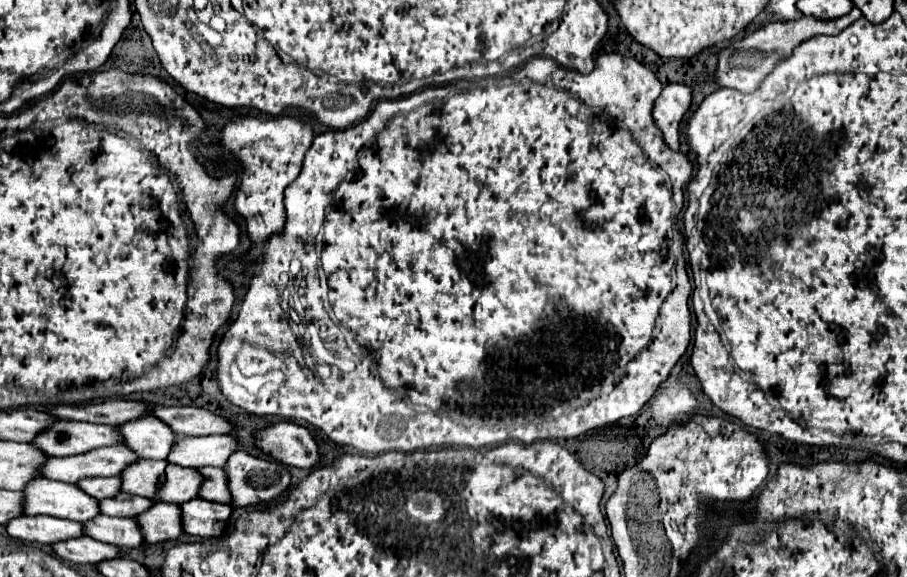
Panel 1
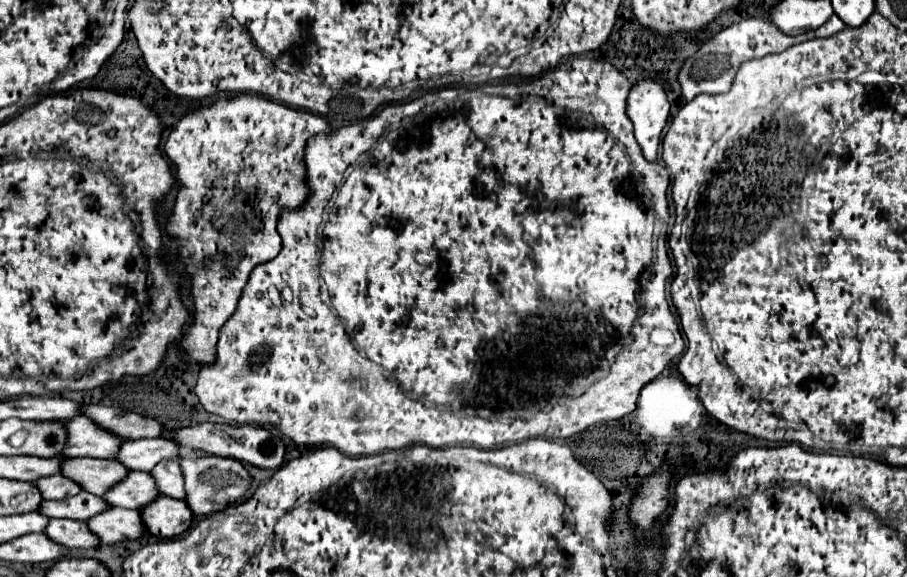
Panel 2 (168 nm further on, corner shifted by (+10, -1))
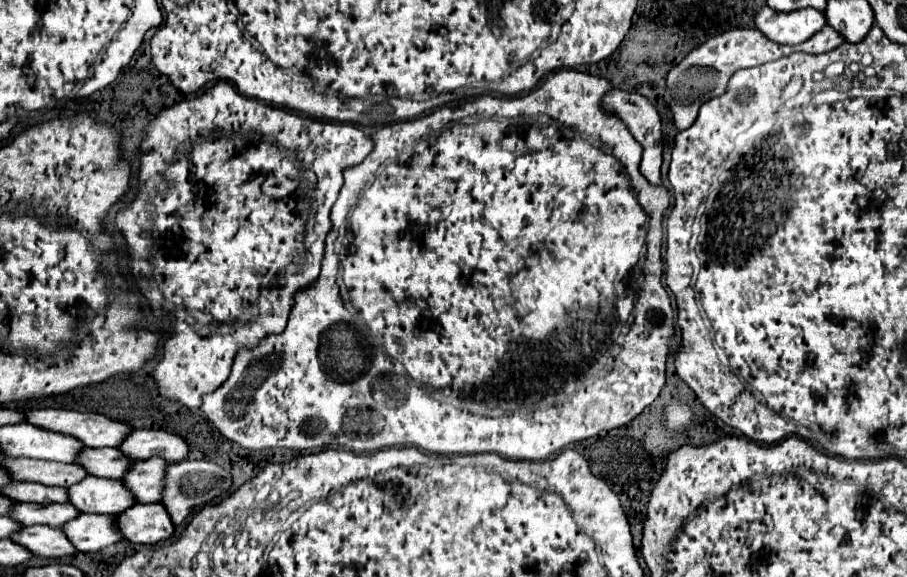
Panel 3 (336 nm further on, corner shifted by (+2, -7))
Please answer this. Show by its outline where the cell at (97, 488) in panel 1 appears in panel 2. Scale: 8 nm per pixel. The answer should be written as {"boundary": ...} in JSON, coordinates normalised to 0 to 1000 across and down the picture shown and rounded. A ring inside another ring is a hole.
{"boundary":[[[68,823],[49,827],[40,841],[42,841],[49,865],[71,865],[71,861],[79,861],[90,851],[90,844],[84,834],[68,827]]]}

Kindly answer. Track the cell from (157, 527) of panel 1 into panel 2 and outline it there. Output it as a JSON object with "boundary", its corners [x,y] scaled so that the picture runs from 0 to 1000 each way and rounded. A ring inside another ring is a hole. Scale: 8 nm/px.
{"boundary":[[[123,879],[97,899],[97,913],[110,931],[112,941],[135,941],[141,934],[157,934],[159,927],[163,927],[154,886],[150,882]]]}

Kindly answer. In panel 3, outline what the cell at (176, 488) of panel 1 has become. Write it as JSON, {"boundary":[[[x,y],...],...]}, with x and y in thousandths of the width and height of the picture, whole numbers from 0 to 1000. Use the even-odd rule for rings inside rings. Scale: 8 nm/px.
{"boundary":[[[93,827],[88,837],[82,837],[75,851],[75,872],[82,875],[88,889],[110,889],[110,893],[132,893],[141,879],[146,879],[150,868],[146,854],[130,837],[128,830],[108,830],[108,827]]]}

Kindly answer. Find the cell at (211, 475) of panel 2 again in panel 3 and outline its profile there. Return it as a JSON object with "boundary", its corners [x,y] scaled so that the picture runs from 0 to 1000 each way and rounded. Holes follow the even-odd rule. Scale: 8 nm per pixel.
{"boundary":[[[203,795],[198,802],[185,806],[183,827],[181,827],[181,865],[176,872],[181,872],[190,906],[198,910],[216,879],[229,875],[236,861],[254,847],[254,841],[256,841],[256,827],[249,813],[236,802],[229,802],[229,799],[205,799]]]}

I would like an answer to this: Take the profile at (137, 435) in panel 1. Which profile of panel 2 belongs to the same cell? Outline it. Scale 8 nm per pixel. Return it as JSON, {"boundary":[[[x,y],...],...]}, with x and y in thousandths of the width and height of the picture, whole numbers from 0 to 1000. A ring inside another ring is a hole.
{"boundary":[[[82,723],[77,730],[73,730],[73,744],[75,744],[75,768],[71,778],[73,792],[110,792],[110,795],[126,795],[128,785],[132,782],[132,771],[137,764],[132,764],[130,757],[123,757],[123,750],[119,750],[117,744],[110,744],[110,737],[106,737],[99,723]]]}

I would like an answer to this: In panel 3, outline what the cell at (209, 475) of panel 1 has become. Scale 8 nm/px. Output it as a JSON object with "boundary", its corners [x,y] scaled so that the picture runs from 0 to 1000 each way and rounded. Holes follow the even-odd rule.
{"boundary":[[[176,792],[148,799],[143,816],[137,820],[132,834],[137,834],[137,844],[141,841],[141,851],[146,851],[150,872],[174,872],[179,865],[181,813],[183,799]]]}

